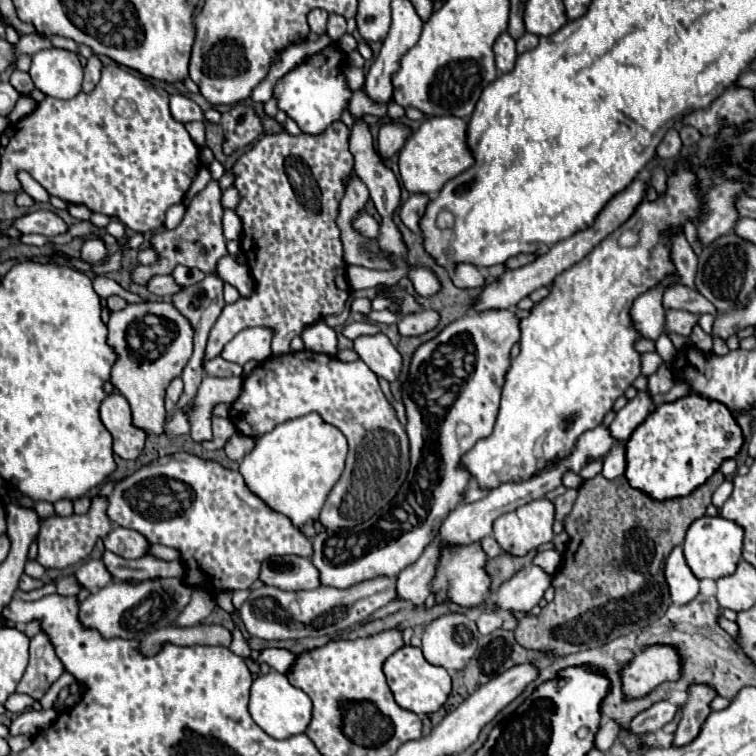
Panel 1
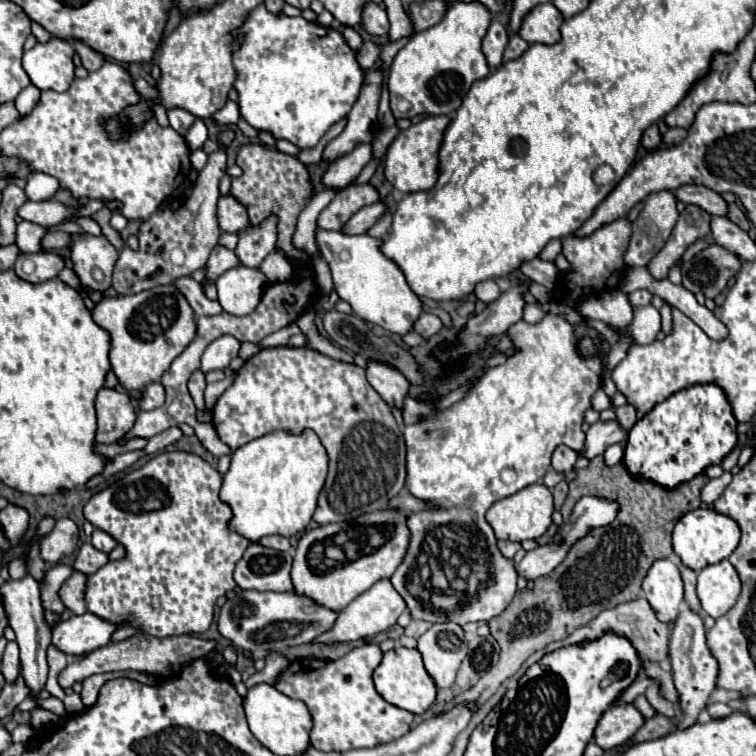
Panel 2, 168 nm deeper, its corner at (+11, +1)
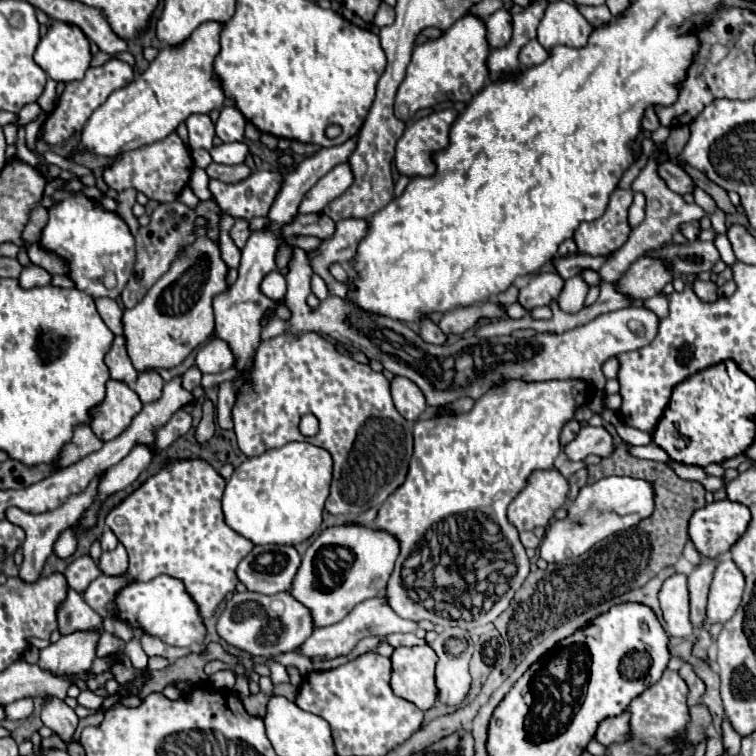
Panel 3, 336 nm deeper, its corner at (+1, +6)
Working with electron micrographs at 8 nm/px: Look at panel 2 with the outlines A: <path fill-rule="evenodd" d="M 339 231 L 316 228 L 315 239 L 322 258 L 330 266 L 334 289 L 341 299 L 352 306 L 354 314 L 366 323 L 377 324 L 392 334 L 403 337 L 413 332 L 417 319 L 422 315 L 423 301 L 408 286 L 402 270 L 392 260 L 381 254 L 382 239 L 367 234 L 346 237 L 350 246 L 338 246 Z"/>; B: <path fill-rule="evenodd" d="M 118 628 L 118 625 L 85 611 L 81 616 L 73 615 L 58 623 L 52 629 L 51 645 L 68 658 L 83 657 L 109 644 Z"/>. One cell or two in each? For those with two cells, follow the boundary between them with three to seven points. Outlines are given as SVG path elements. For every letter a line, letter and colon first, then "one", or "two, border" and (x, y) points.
A: one
B: one

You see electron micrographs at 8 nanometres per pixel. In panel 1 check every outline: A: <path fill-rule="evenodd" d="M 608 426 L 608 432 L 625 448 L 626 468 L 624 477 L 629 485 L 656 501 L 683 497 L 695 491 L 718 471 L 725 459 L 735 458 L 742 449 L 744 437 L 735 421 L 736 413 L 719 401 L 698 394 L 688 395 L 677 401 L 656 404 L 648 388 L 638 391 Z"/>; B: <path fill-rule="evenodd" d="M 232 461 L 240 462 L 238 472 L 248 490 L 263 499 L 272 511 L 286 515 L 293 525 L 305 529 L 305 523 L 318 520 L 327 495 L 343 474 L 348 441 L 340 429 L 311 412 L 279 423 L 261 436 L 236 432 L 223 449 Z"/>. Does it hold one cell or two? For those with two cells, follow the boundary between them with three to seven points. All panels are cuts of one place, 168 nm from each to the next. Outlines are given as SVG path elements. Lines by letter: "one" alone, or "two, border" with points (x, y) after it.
A: two, border (657, 405), (638, 425), (623, 443)
B: two, border (258, 436), (254, 446), (243, 456), (241, 461)

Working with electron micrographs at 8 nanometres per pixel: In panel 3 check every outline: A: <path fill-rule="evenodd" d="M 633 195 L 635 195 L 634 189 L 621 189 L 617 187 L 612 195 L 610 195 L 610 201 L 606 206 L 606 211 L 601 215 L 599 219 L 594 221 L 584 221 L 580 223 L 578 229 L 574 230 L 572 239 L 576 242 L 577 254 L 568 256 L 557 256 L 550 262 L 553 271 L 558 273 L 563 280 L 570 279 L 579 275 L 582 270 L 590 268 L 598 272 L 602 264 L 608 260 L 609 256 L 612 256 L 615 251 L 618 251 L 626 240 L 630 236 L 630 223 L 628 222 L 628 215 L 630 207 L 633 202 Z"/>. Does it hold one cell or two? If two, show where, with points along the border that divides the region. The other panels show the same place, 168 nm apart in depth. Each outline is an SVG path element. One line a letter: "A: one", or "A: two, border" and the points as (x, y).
A: two, border (577, 254), (593, 256), (608, 256)

